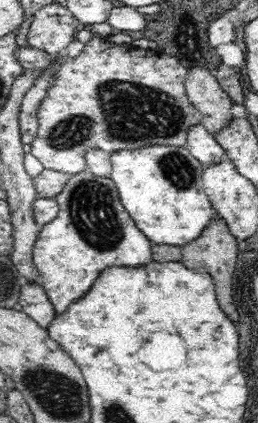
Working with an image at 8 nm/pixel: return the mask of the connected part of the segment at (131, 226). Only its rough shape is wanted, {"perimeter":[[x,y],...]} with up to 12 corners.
{"perimeter":[[73,174],[33,262],[57,314],[153,246],[111,177]]}

